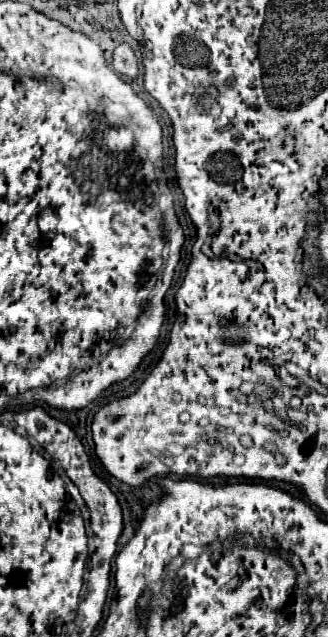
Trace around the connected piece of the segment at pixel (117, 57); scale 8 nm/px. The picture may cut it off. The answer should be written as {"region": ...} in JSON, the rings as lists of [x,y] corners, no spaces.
{"region":[[[123,43],[115,49],[113,53],[113,69],[121,75],[127,75],[127,77],[135,77],[137,75],[137,57],[135,57],[135,51],[131,45]]]}

